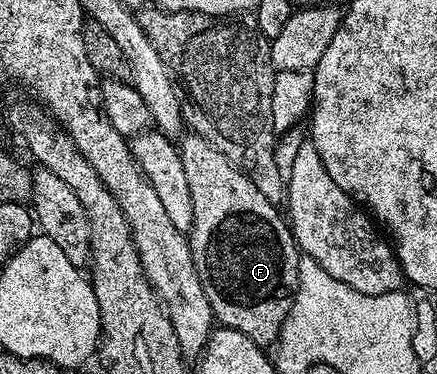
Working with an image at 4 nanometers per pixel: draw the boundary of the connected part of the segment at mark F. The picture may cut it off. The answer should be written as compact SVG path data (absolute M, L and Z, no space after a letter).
M194 131L188 132L178 142L177 148L183 156L185 179L189 179L189 191L193 195L193 227L189 234L191 254L205 299L209 299L211 316L220 326L236 329L259 346L274 346L279 340L279 330L287 312L291 310L289 291L297 285L297 246L288 222L281 213L279 218L275 210L278 208L273 202L265 199L255 184L204 137Z

